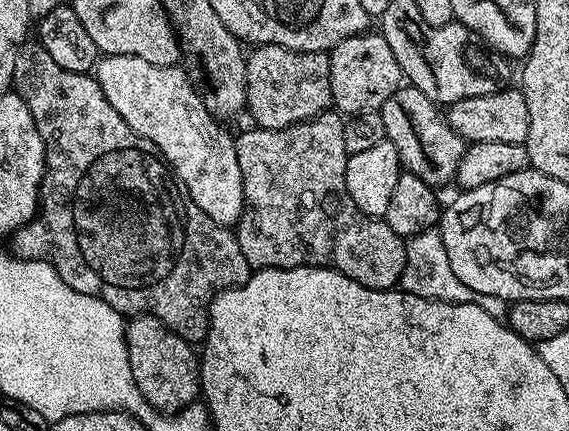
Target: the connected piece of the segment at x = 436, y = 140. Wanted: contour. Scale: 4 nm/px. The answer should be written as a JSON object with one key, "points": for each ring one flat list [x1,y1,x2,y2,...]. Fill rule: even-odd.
{"points":[[401,86,382,106,385,122,385,137,397,146,399,163,421,182,432,188,442,189,442,184,452,183,461,166,465,151,463,137,449,126,446,115,421,90,410,86]]}

